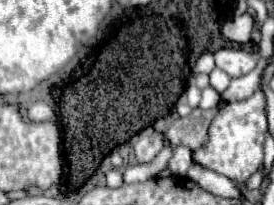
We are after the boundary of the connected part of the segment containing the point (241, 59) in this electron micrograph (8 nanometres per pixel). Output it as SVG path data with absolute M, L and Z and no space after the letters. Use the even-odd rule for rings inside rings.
M221 48L215 52L215 64L223 72L227 72L231 78L237 78L237 76L251 72L257 60L251 52L237 50L237 48Z

